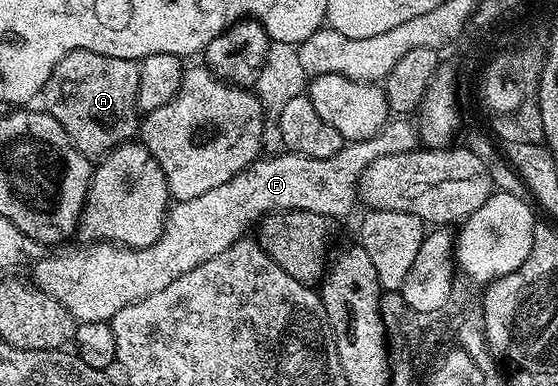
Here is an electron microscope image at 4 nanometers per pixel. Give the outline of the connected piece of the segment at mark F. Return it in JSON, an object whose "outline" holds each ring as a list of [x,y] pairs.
{"outline":[[[398,117],[393,121],[387,122],[386,126],[381,127],[376,134],[367,139],[361,139],[355,143],[347,142],[340,149],[340,153],[336,153],[336,157],[304,157],[303,155],[296,155],[293,153],[281,153],[282,155],[270,155],[265,157],[259,157],[250,164],[246,170],[240,172],[236,177],[232,177],[228,181],[224,181],[224,185],[216,185],[216,189],[208,189],[208,193],[200,193],[200,197],[192,197],[191,199],[179,199],[171,206],[170,210],[166,213],[166,224],[162,226],[162,232],[158,240],[152,245],[147,247],[124,247],[121,245],[115,245],[113,243],[103,243],[101,241],[91,242],[89,245],[82,245],[86,247],[78,247],[75,251],[62,251],[59,255],[50,255],[50,253],[43,254],[42,258],[37,263],[33,264],[32,272],[34,271],[34,277],[32,277],[32,283],[38,287],[48,297],[54,298],[67,310],[67,313],[77,321],[79,324],[90,323],[90,322],[102,322],[114,318],[116,313],[120,313],[120,309],[124,309],[128,305],[132,305],[136,301],[140,301],[144,297],[152,297],[152,293],[160,293],[160,289],[168,289],[168,285],[172,285],[172,281],[176,281],[184,273],[188,273],[200,265],[204,261],[208,261],[212,257],[216,257],[220,253],[224,253],[224,249],[228,249],[237,239],[243,238],[247,234],[246,227],[253,228],[255,224],[261,220],[262,216],[271,211],[311,211],[312,213],[320,213],[321,215],[330,216],[331,220],[338,221],[341,215],[346,215],[350,210],[353,209],[354,203],[359,202],[358,197],[358,182],[360,177],[364,173],[364,169],[368,169],[368,165],[372,165],[372,161],[376,161],[376,157],[384,157],[385,155],[391,155],[392,153],[404,153],[405,151],[413,151],[419,146],[420,140],[418,138],[418,132],[415,124],[405,123],[405,118]]]}

